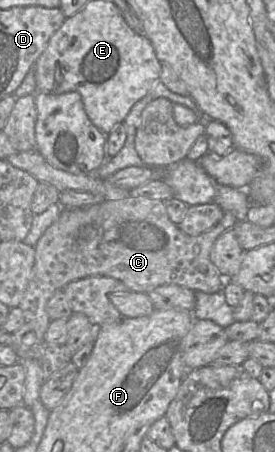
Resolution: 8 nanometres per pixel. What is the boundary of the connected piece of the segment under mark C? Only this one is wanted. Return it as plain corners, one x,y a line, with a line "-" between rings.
129,196
128,198
125,198
123,200
104,201
100,206
93,208
64,209
57,221
45,231
45,233
39,239
38,243
35,245
35,264
31,274
31,280
29,281
28,288
26,290
24,298
19,305
19,308
23,310
26,317
26,322
31,320
33,322
37,322
37,324
40,325
40,330
42,331
42,333
44,333
47,331
48,326
51,322
46,312
46,304
53,296
53,294
57,290
63,289
70,282
91,276
107,276
115,278
123,282
130,291
145,294
148,294
156,287
171,284
185,287
187,289
193,290
194,292
202,291
205,293
216,293
223,291
226,279
219,273
217,267
211,261
211,249
217,238
226,230
233,228
237,222
238,221
236,217
232,213
225,212
223,218
214,227
200,235
190,236
182,232
179,226
170,220
166,210
165,201
153,200
145,197

